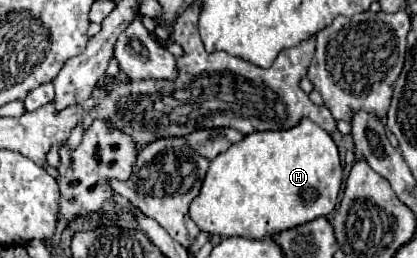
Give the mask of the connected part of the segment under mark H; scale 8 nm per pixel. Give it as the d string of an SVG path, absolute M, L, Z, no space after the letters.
M302 119L298 127L294 129L288 129L288 131L258 131L258 133L252 133L252 135L246 135L240 143L234 143L228 151L220 153L212 163L210 163L210 169L206 173L206 179L202 183L202 189L198 193L198 197L190 203L190 217L192 221L200 227L202 233L208 233L210 237L232 237L232 235L240 235L240 237L246 237L246 239L268 239L272 235L278 235L286 229L294 229L298 225L304 225L304 223L310 223L318 217L328 217L334 209L336 209L336 203L338 203L338 193L340 193L340 185L342 185L342 165L340 165L340 157L338 157L338 149L332 141L332 137L322 129L318 127L314 121L310 119Z

